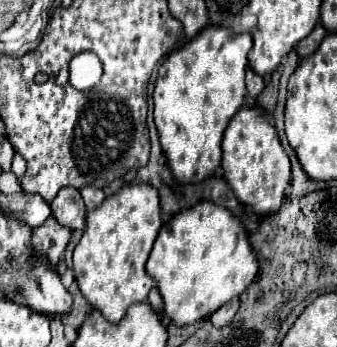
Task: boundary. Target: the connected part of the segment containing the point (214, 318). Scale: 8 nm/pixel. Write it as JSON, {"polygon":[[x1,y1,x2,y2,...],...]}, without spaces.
{"polygon":[[232,299,232,301,228,301,226,305,222,305,218,311,214,311,214,313,210,315,210,321,212,321,216,327,228,325,228,321,232,321,232,317,236,315,238,307,240,307,240,301,238,301,238,299]]}

